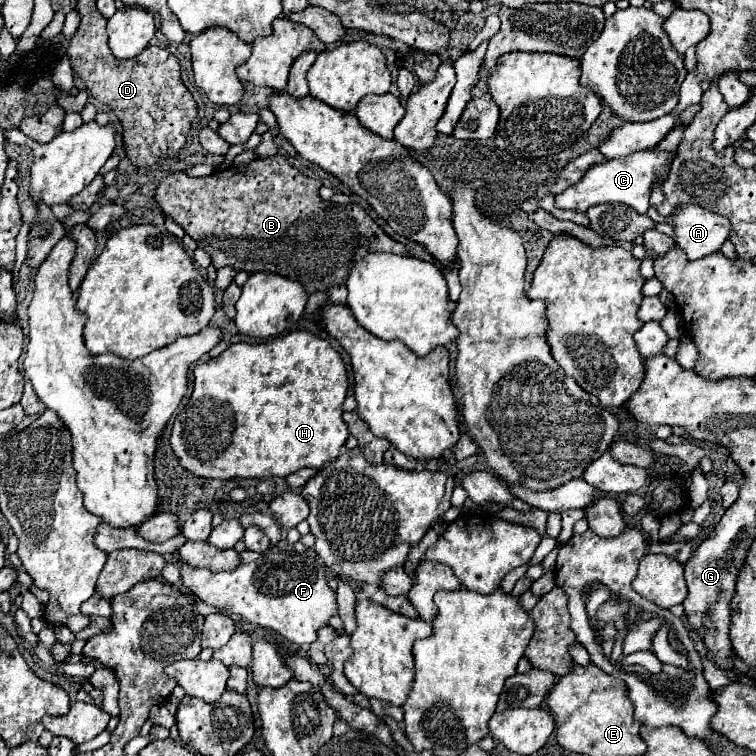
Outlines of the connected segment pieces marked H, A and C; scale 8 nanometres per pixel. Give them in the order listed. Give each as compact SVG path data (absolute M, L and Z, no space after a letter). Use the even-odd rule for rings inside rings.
M293 330L289 334L283 334L279 338L273 338L269 342L261 342L261 344L231 344L225 352L221 352L217 358L201 362L193 368L193 376L195 376L195 388L193 394L187 402L187 406L177 414L175 422L173 422L173 430L169 436L169 446L173 450L173 454L177 456L179 464L187 470L193 472L195 476L201 478L219 478L219 480L233 480L233 478L275 478L275 476L289 476L291 472L297 472L301 468L323 468L323 464L333 462L343 446L345 440L349 436L347 432L347 424L343 422L341 414L341 404L345 400L347 394L347 370L343 366L341 356L331 348L331 344L323 338L313 336L311 332L301 332L301 330Z
M695 204L675 206L665 222L673 226L673 240L689 260L699 260L717 252L731 232L731 224L725 216L713 214Z
M647 148L645 152L633 152L631 156L623 158L611 158L601 164L593 164L589 172L569 186L565 192L555 194L555 204L557 208L569 208L569 210L579 210L587 212L587 208L595 206L597 202L621 202L631 208L635 208L639 214L647 214L649 208L649 198L651 198L651 188L657 182L663 182L669 174L669 166L673 162L677 152L667 152L655 148Z

